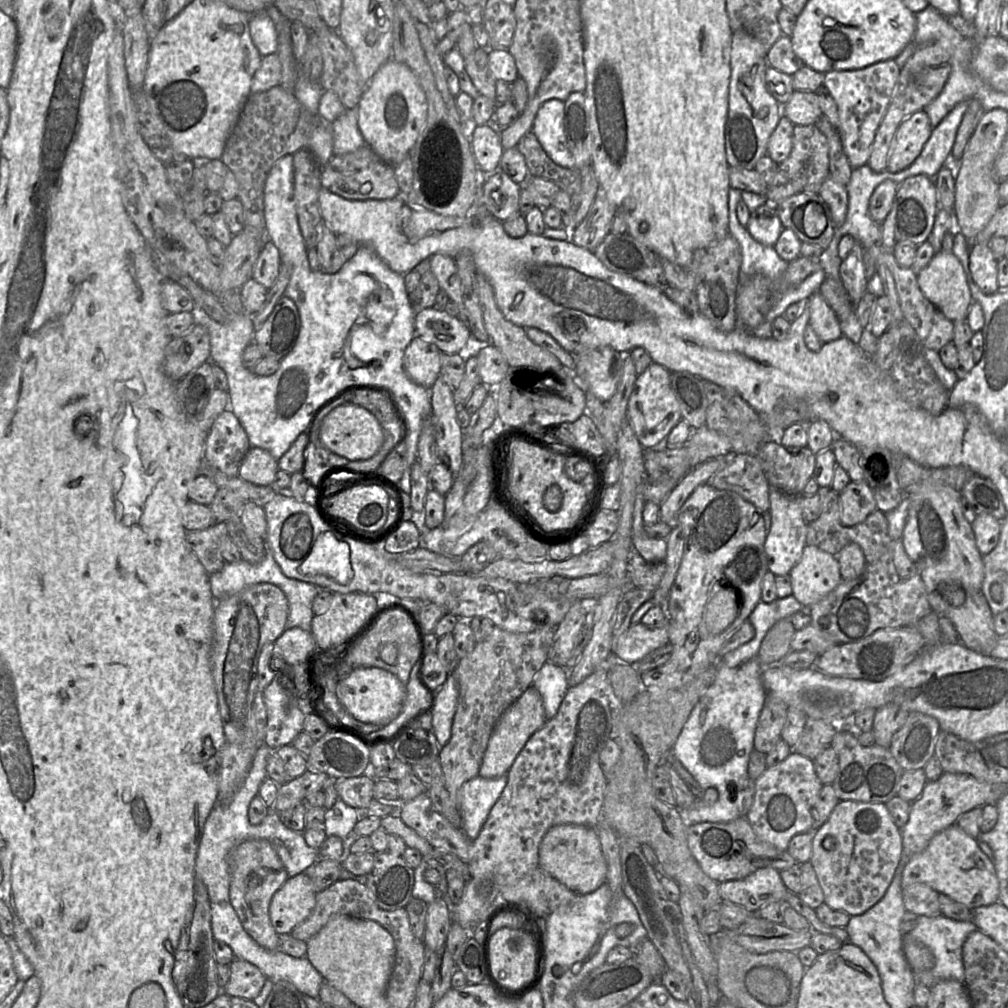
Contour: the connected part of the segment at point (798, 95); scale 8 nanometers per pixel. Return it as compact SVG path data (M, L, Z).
M794 90L784 105L784 115L794 125L814 124L823 114L816 91Z

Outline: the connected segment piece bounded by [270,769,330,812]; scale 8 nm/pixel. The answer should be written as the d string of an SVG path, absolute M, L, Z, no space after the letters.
M307 769L301 776L279 785L275 802L270 809L281 812L303 802L310 793L323 790L323 785L329 778L323 772Z

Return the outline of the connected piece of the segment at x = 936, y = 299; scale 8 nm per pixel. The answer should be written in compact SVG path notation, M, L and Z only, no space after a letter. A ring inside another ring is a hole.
M953 232L946 233L942 240L942 249L935 253L928 265L917 274L917 283L924 296L952 322L966 319L973 302L965 271L952 253L953 240Z

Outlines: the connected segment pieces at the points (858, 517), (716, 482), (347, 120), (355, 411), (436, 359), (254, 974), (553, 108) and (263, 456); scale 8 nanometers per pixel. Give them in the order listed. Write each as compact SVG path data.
M850 481L839 493L840 520L844 526L855 526L863 522L877 509L876 501L868 483Z
M741 453L728 457L724 467L710 477L706 483L718 490L735 492L759 510L770 512L770 485L755 454Z
M358 105L346 109L330 124L333 135L333 156L354 152L365 145L364 138L358 127Z
M341 404L325 415L320 427L320 439L329 450L351 461L373 457L384 442L384 431L377 418L358 405Z
M416 335L405 350L403 366L415 383L430 389L441 375L441 351L434 343Z
M233 959L229 964L229 980L221 992L252 1001L265 981L266 976L255 965L242 959Z
M558 99L544 102L537 111L531 131L554 163L574 168L565 136L564 106L564 102Z
M251 446L239 466L238 476L257 486L271 486L278 470L269 451Z

